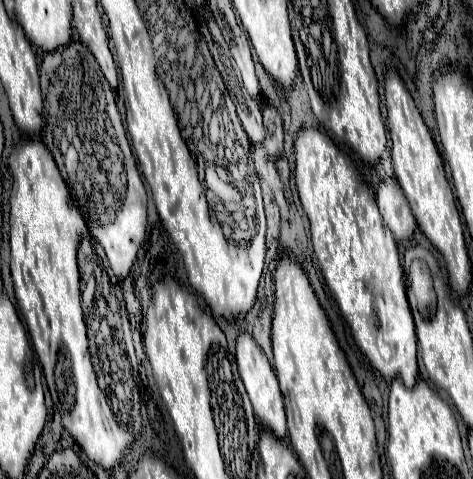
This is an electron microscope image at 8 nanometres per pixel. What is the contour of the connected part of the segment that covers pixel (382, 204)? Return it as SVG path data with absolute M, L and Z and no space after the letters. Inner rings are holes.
M386 178L380 182L378 192L378 208L386 222L386 226L392 230L396 240L408 240L416 228L416 218L412 216L412 210L408 206L408 200L396 182L396 178Z

